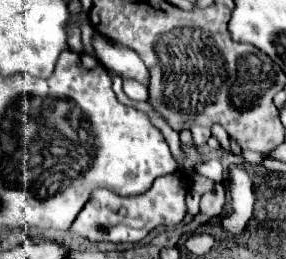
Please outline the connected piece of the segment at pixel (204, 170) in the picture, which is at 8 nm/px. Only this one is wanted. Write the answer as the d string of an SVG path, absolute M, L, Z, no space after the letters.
M212 159L206 163L198 164L197 172L199 172L200 175L212 179L214 182L225 182L225 178L223 177L223 168L218 160Z

